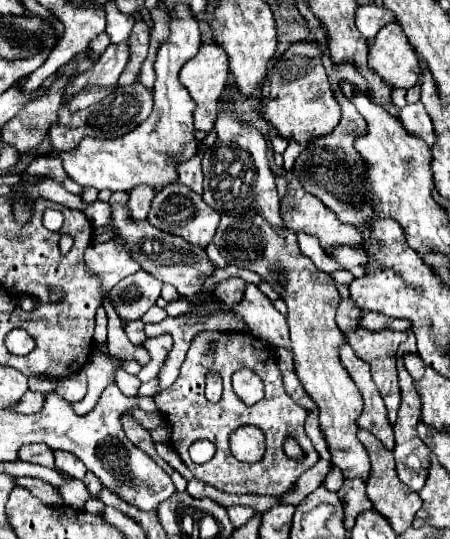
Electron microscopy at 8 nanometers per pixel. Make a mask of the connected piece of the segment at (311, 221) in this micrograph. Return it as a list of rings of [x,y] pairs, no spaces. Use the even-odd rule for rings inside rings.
[[[292,178],[290,184],[288,184],[288,192],[282,200],[282,206],[280,206],[280,212],[282,212],[282,220],[286,220],[286,228],[292,230],[292,232],[306,232],[310,236],[316,236],[322,244],[322,250],[326,254],[330,254],[330,248],[334,246],[352,246],[352,248],[362,248],[362,234],[352,228],[352,226],[346,226],[342,224],[334,212],[330,208],[326,208],[320,200],[316,200],[316,196],[312,194],[306,194],[302,184],[298,182],[298,178]]]

